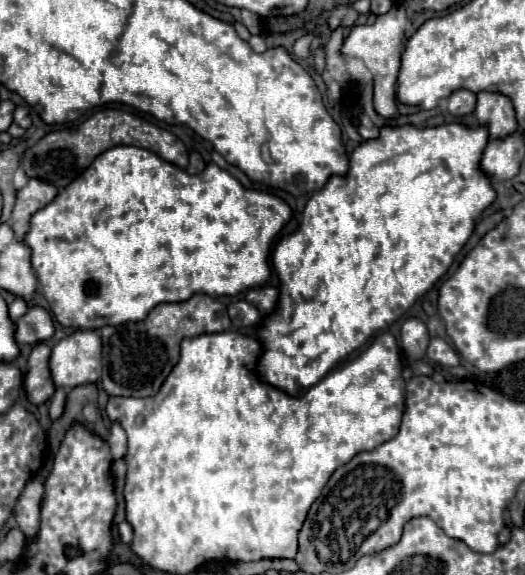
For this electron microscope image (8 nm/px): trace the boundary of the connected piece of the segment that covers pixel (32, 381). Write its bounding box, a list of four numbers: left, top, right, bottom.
[24,343,54,405]

